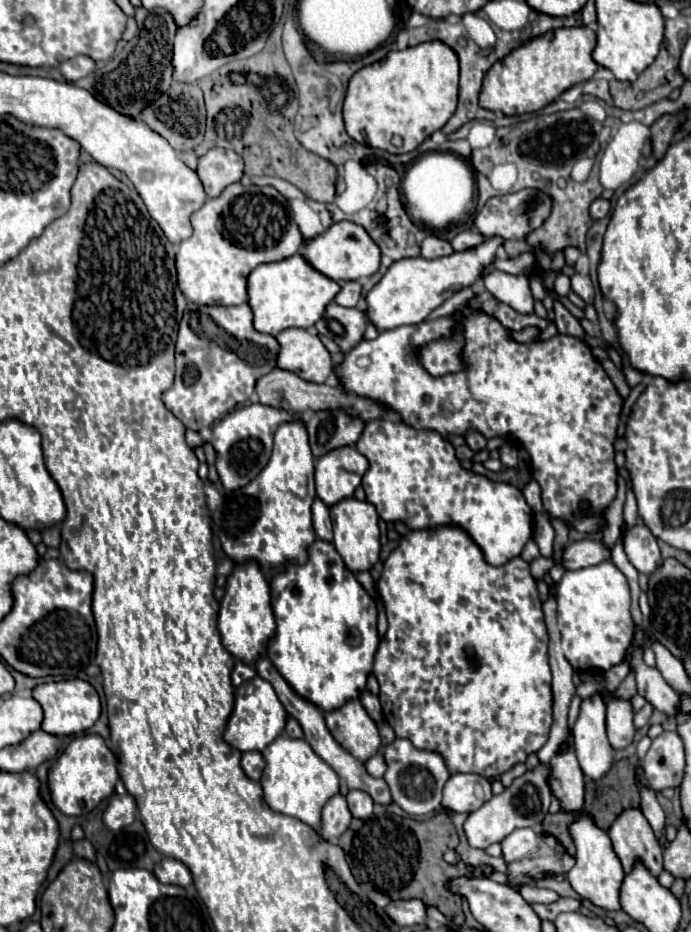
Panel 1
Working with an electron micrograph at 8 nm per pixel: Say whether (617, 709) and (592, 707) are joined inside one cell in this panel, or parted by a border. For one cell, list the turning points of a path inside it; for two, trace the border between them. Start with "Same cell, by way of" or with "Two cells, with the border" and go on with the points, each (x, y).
Two cells, with the border (606, 703), (606, 733), (608, 736), (609, 744), (611, 744), (615, 752)

